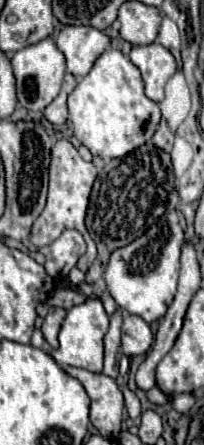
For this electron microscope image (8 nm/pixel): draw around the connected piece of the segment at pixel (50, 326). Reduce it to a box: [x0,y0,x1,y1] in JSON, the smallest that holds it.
[43,308,67,348]

